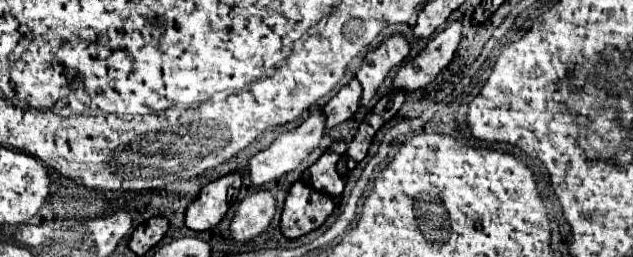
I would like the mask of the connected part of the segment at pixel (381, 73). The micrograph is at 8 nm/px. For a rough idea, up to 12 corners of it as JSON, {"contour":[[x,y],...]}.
{"contour":[[404,35],[366,53],[356,73],[366,105],[390,69],[410,53]]}

